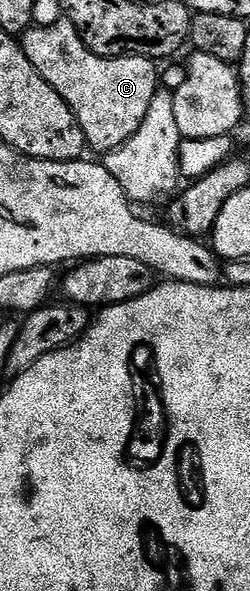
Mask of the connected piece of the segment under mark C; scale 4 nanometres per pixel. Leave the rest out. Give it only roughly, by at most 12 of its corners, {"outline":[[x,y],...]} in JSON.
{"outline":[[68,20],[19,37],[85,145],[113,152],[158,91],[147,56],[99,56]]}

